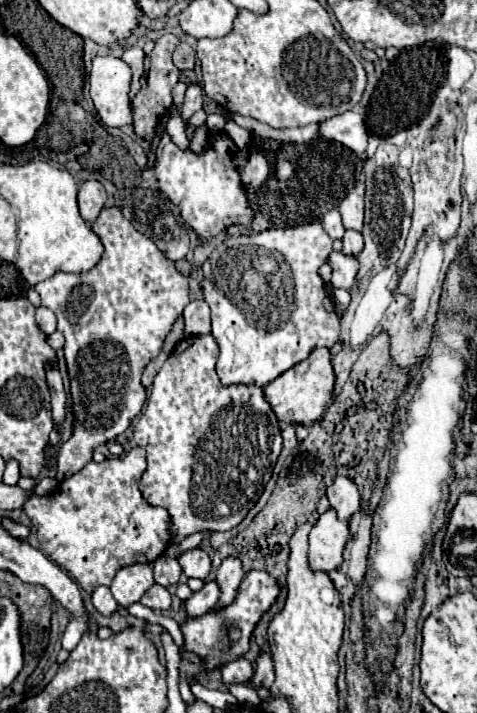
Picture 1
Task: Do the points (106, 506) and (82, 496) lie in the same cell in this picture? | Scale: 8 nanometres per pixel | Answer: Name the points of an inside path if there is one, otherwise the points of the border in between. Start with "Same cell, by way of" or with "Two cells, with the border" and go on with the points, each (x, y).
Same cell, by way of (87, 498)

